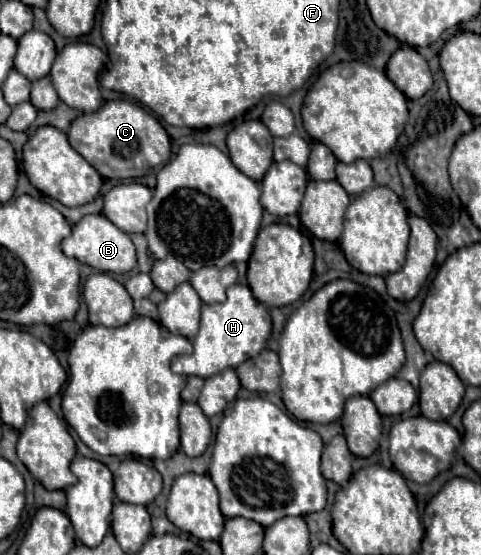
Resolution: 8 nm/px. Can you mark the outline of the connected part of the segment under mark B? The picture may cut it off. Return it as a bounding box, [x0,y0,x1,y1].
[61,213,137,273]

